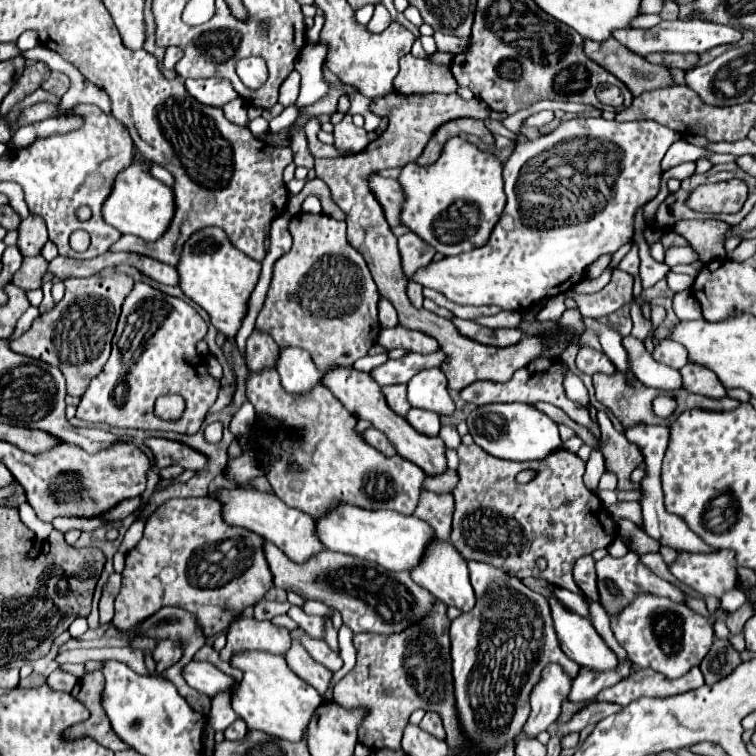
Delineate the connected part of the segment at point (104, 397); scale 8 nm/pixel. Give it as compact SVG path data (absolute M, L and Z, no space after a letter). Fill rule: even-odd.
M137 281L123 301L111 357L81 397L77 417L89 423L107 423L111 427L159 429L185 435L197 433L221 387L217 379L207 375L205 359L195 351L195 345L205 333L207 323L191 305ZM169 393L181 395L187 403L183 417L175 423L157 419L153 413L155 399Z

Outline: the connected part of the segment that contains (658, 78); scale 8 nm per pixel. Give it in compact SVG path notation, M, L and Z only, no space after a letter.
M611 37L601 43L585 39L585 55L619 77L633 97L639 97L645 91L675 85L671 71L665 65L649 63L645 57L639 57Z

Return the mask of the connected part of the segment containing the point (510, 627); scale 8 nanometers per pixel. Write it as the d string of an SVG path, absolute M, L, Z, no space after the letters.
M469 561L471 585L475 589L477 603L471 611L461 613L451 621L451 659L453 659L453 679L455 679L455 697L459 707L459 719L463 723L465 733L475 743L477 753L495 751L495 747L503 747L509 739L515 739L523 723L529 715L529 695L531 689L539 683L541 671L549 663L561 665L571 679L579 675L579 665L567 655L563 655L553 623L549 603L543 595L527 589L519 579L509 577L507 573L491 567L487 563L471 563Z

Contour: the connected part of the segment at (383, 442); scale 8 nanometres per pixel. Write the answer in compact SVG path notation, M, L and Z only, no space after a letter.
M369 427L367 431L363 431L363 437L367 439L367 443L371 443L377 451L381 451L383 455L387 455L387 457L391 457L391 455L395 455L397 451L395 451L395 447L391 445L391 441L387 439L387 435L383 435L379 429L375 429L375 427Z

